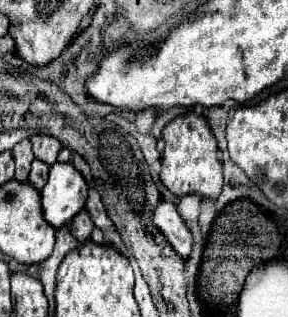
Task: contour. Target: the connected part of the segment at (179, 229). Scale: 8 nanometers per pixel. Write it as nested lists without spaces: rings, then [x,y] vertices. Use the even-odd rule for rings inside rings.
[[[161,201],[161,205],[157,205],[157,209],[155,209],[153,223],[165,233],[165,237],[169,239],[173,249],[183,259],[189,259],[191,249],[193,249],[193,237],[191,237],[189,227],[185,225],[181,215],[177,213],[175,205],[169,201]]]

